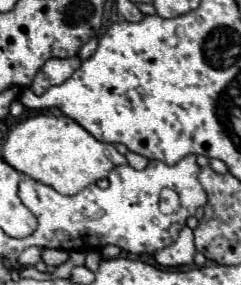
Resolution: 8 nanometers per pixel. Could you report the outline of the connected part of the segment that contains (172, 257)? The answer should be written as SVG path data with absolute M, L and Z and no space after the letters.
M184 227L176 243L156 251L154 259L162 267L180 267L180 265L190 265L194 261L194 253L196 253L194 233L190 227Z

